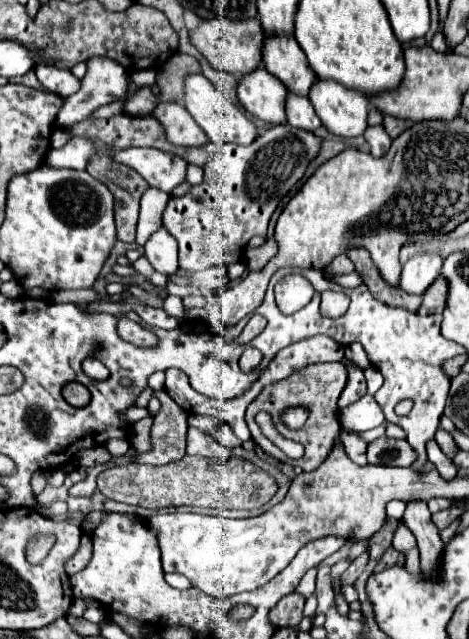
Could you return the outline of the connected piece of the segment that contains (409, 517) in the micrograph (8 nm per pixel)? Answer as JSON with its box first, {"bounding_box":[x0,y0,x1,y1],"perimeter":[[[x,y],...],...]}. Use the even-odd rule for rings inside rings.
{"bounding_box":[404,502,442,572],"perimeter":[[[406,502],[404,522],[412,530],[420,548],[420,564],[424,572],[432,572],[442,556],[442,540],[438,536],[438,528],[430,520],[430,510],[426,502]]]}

